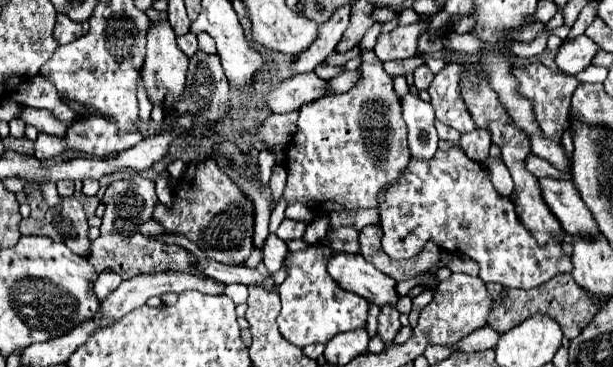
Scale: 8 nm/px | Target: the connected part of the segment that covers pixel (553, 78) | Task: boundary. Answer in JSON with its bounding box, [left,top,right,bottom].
[513,63,579,143]

